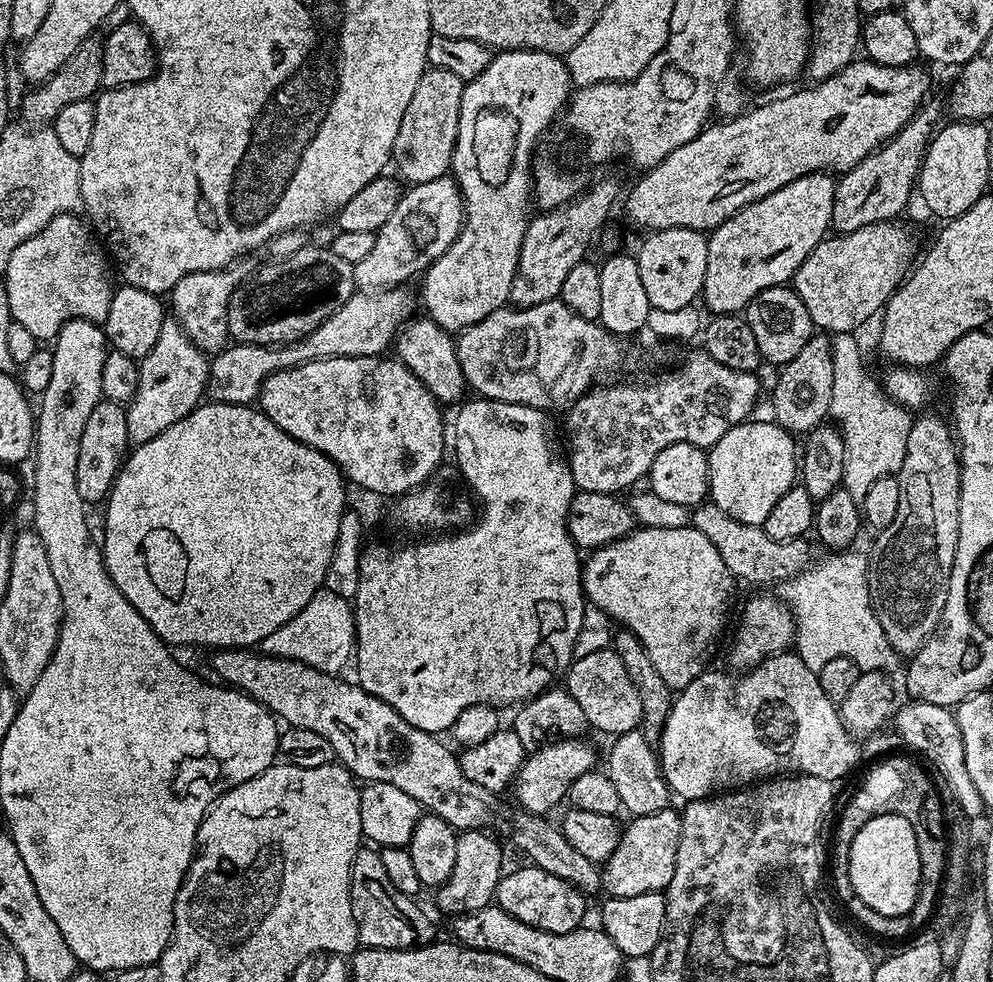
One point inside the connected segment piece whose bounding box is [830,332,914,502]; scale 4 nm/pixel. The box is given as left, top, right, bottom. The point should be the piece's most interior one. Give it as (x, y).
(874, 427)

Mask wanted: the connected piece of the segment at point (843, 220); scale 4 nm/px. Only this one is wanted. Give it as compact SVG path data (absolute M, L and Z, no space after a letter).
M931 102L925 103L910 118L910 122L902 126L898 135L887 140L881 148L875 148L869 156L862 158L862 162L858 162L858 166L836 180L831 227L837 233L853 232L867 224L896 220L899 217L898 214L907 206L908 199L914 196L920 161L924 159L930 137L941 123L940 112L942 116L941 105L939 108Z

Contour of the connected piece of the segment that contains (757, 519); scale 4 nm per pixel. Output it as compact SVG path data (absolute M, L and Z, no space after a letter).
M767 419L735 424L708 453L708 495L730 518L763 526L766 514L798 480L798 444L793 433Z

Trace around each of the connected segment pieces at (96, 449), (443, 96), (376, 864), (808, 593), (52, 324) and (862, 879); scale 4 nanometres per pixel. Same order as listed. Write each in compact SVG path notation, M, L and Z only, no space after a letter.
M100 399L98 406L90 413L90 418L86 421L86 427L82 429L82 442L78 442L78 466L76 467L76 477L78 478L78 494L84 499L85 505L92 506L105 499L112 491L112 483L116 480L116 475L120 472L120 465L124 463L130 451L130 441L128 439L128 413L125 405L113 400Z
M427 67L418 78L418 86L414 95L406 106L406 114L402 114L402 126L398 126L398 138L394 138L391 163L396 164L399 179L409 185L422 182L434 182L434 178L449 175L452 166L452 155L458 138L458 114L462 110L462 94L465 81L458 78L458 74L450 74L450 70L438 70Z
M362 846L356 852L352 863L350 898L358 938L365 948L402 950L431 944L437 939L436 928L432 925L431 918L416 905L417 901L411 896L402 894L396 889L394 882L390 882L382 866L380 853L375 847Z
M844 550L832 554L821 564L813 563L797 576L783 581L778 588L780 599L792 611L796 622L794 651L817 674L830 658L843 656L855 662L861 672L883 670L892 674L902 664L872 609L868 593L868 556L856 551Z
M70 212L54 217L42 230L38 230L38 234L34 234L34 238L26 238L26 242L22 242L18 250L14 250L3 269L5 272L2 282L6 286L13 321L26 326L26 330L34 334L37 342L55 341L64 324L71 320L102 322L106 314L110 314L110 302L116 293L114 283L112 284L114 272L105 249L98 243L89 225L78 217L79 215Z
M894 813L870 818L854 834L848 855L850 886L855 899L887 916L905 916L916 905L920 889L920 859L914 826Z

